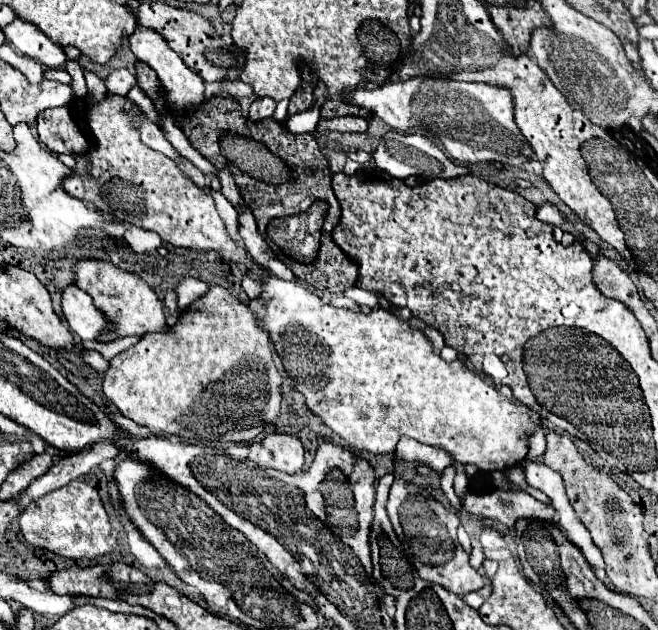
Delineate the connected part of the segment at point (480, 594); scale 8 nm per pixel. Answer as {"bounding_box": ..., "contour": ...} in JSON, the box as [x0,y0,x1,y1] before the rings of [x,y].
{"bounding_box":[462,586,492,608],"contour":[[[482,586],[480,590],[474,590],[474,592],[468,592],[468,594],[464,594],[462,596],[462,600],[468,604],[468,606],[472,606],[472,608],[480,608],[480,604],[490,596],[490,592],[492,592],[492,588],[490,586]]]}

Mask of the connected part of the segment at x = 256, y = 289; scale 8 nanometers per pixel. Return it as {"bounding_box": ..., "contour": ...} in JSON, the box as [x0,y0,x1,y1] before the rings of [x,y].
{"bounding_box":[242,276,260,300],"contour":[[[244,276],[242,280],[242,286],[244,286],[244,292],[246,296],[252,300],[252,298],[258,298],[260,296],[260,282],[258,280],[252,280],[252,276]]]}

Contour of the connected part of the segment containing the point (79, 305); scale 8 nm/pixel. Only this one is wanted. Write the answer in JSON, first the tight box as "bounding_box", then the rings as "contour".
{"bounding_box":[62,286,112,340],"contour":[[[68,286],[64,290],[62,310],[70,330],[80,336],[80,340],[96,340],[104,330],[112,330],[112,322],[104,318],[104,312],[100,312],[92,298],[78,286]]]}

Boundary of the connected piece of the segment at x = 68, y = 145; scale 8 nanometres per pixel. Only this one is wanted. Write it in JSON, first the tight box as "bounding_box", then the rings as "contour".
{"bounding_box":[38,106,88,154],"contour":[[[66,106],[44,110],[38,116],[40,142],[46,144],[54,154],[86,154],[88,140],[80,132],[78,124],[72,120]]]}

